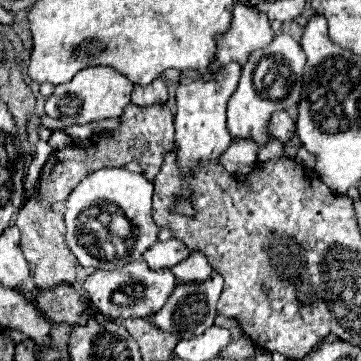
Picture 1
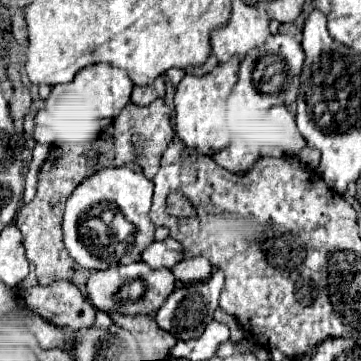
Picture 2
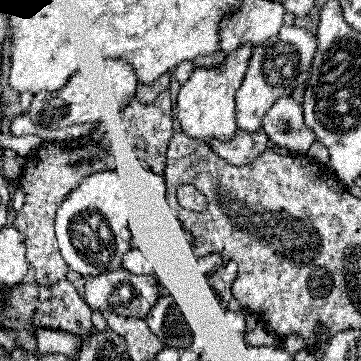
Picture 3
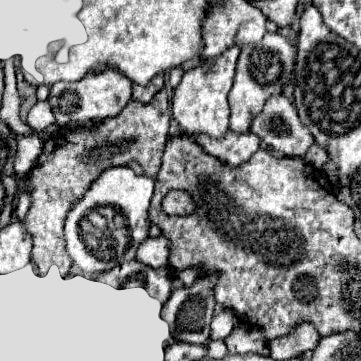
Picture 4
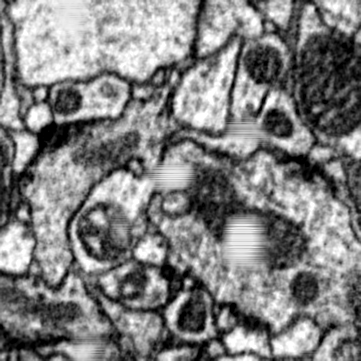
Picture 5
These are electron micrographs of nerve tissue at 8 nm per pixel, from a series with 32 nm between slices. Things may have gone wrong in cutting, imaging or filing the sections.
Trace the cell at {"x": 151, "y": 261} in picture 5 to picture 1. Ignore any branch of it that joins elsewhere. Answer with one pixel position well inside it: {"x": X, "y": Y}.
{"x": 166, "y": 255}

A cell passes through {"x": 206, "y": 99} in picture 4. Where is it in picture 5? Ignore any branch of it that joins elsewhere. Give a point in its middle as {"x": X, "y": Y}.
{"x": 202, "y": 102}

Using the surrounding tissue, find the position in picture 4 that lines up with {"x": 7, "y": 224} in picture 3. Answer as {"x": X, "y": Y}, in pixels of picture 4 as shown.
{"x": 12, "y": 222}

